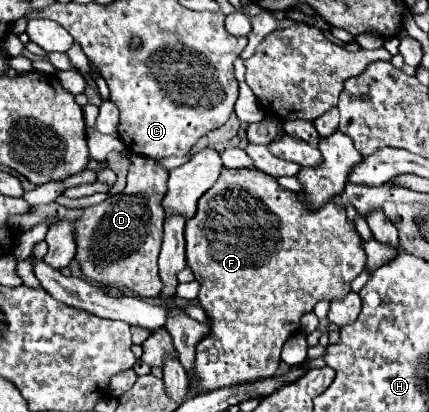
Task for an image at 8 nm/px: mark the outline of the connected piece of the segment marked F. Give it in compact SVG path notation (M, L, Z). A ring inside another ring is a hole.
M239 168L239 170L223 170L219 180L215 182L213 188L207 190L207 196L203 196L203 200L199 200L197 206L197 214L187 222L185 226L185 256L187 256L187 266L191 268L191 272L195 274L195 280L199 282L199 294L197 300L201 304L201 308L205 310L207 318L209 318L209 334L197 344L197 382L199 388L189 390L191 396L197 396L201 392L209 392L215 388L225 388L225 386L237 386L237 384L245 384L245 382L255 382L261 378L269 378L275 376L277 366L279 366L279 354L281 354L281 346L283 342L301 330L301 316L307 312L313 312L315 304L319 300L335 300L335 298L343 298L349 292L349 282L353 278L357 278L363 272L365 266L365 252L361 248L361 238L357 236L357 230L353 224L347 222L345 218L345 210L331 204L323 204L323 208L319 208L319 212L303 212L303 196L283 190L275 178L271 178L269 174L261 172L261 170L253 170L253 168Z

